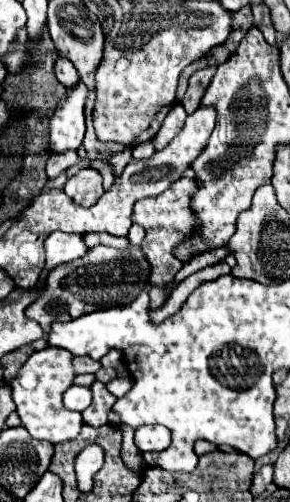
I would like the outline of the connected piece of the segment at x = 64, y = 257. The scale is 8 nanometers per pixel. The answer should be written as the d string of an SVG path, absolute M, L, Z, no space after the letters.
M52 232L44 242L44 248L46 248L46 264L36 289L46 280L46 274L52 268L82 258L88 252L80 234L66 234L66 232Z

